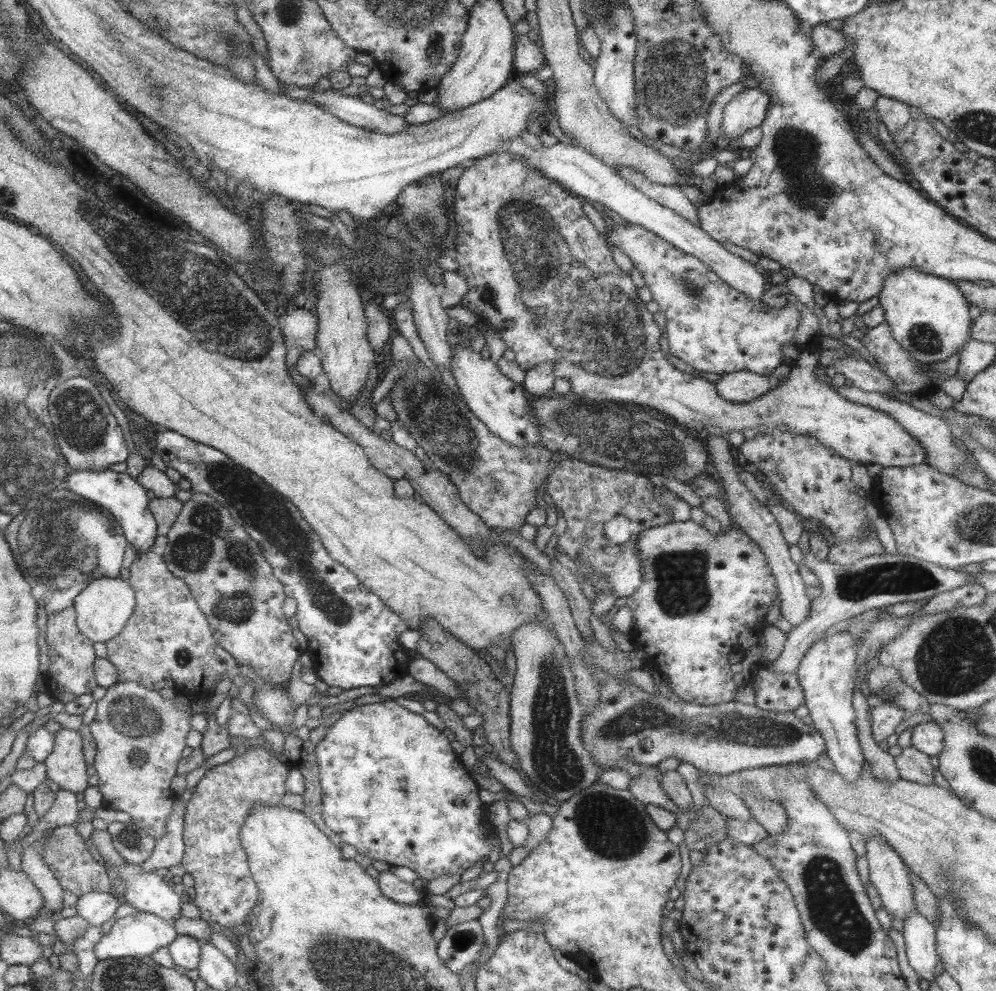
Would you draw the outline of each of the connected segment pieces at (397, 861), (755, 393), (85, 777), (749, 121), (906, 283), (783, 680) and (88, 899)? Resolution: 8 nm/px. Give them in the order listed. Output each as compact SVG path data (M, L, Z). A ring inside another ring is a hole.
M395 699L388 702L375 704L356 705L348 711L344 711L341 717L326 728L326 734L317 744L317 759L321 768L321 782L323 795L323 814L326 823L344 840L345 843L354 846L359 854L380 860L390 866L406 866L417 873L418 878L424 882L443 876L445 874L463 873L469 866L479 861L481 856L486 856L491 850L491 837L487 834L486 826L491 824L487 820L487 810L483 810L483 804L477 796L477 786L469 778L467 770L457 762L457 756L453 754L449 740L429 726L420 714L411 714L407 708L399 706Z
M739 371L712 377L716 392L729 402L751 402L769 392L766 375Z
M61 728L55 732L56 747L45 762L48 778L61 789L85 792L89 788L89 774L84 754L84 737L78 730Z
M761 88L743 89L724 106L720 123L720 139L715 145L726 148L750 128L758 127L764 120L771 97Z
M905 268L884 280L878 305L883 309L893 340L920 363L939 363L957 354L967 342L971 320L967 314L966 297L953 282L944 277Z
M757 670L755 678L748 680L755 694L754 705L764 711L791 713L804 702L804 692L796 672Z
M93 892L78 899L77 914L90 926L103 927L115 919L121 902L110 893Z

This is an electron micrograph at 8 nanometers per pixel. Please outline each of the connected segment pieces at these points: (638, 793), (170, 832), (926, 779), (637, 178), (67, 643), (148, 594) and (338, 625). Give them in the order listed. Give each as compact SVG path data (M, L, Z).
M669 758L655 766L642 766L640 774L631 778L627 790L645 805L653 805L677 813L678 806L667 798L656 776L665 771L675 771L681 761Z
M177 797L173 805L173 812L166 822L165 836L157 841L154 853L142 864L145 872L155 872L159 868L168 869L171 866L182 864L186 853L184 830L187 811L185 801Z
M904 751L894 758L901 779L917 784L932 784L934 768L928 764L927 756L914 751Z
M615 167L613 169L619 178L629 182L635 189L653 200L655 203L680 215L693 226L698 226L697 209L685 198L678 186L663 186L654 184L645 179L643 175L627 167Z
M74 606L48 616L46 643L49 648L51 664L43 676L42 688L49 692L55 701L63 704L72 702L79 696L91 694L98 686L96 678L98 657L93 648L93 641L81 633L78 628L77 612Z
M153 548L147 552L137 552L137 557L130 567L128 581L136 589L138 602L136 612L125 626L124 632L106 644L108 648L106 658L119 668L119 683L137 682L147 689L157 691L170 688L177 695L191 695L192 700L202 699L208 703L214 694L215 685L219 683L219 676L223 672L234 672L239 663L216 640L208 617L201 611L192 589L169 570L163 553L159 555Z
M157 426L155 429L156 446L152 448L157 448L164 464L190 481L193 493L204 492L225 505L232 512L232 517L263 547L265 558L272 564L276 577L283 583L288 596L297 602L293 621L296 630L308 638L306 652L311 656L313 669L321 681L329 687L339 687L345 691L365 686L387 686L409 676L411 652L399 643L399 636L409 632L409 626L360 577L332 557L320 534L305 520L304 513L292 500L277 492L257 473L231 460L220 449L198 443L169 428Z

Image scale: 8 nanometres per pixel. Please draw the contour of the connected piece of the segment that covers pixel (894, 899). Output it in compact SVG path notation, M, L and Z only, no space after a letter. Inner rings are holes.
M869 835L864 842L868 880L888 913L901 920L914 909L908 871L899 853L879 835Z

